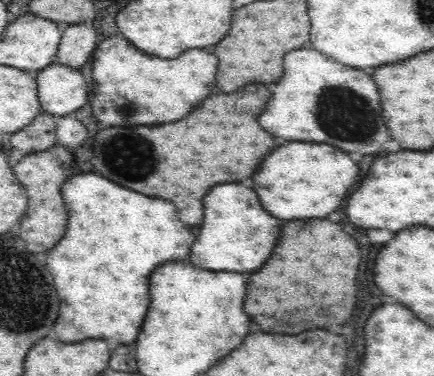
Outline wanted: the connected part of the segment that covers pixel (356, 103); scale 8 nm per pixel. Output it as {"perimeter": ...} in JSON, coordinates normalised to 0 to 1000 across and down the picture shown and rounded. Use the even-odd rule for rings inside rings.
{"perimeter":[[[700,125],[691,136],[673,136],[664,157],[654,162],[654,210],[641,215],[627,263],[599,311],[599,332],[659,375],[705,375],[705,380],[765,380],[770,391],[783,391],[788,402],[825,402],[834,412],[866,407],[885,391],[885,380],[899,370],[894,343],[880,316],[880,285],[876,285],[876,242],[857,205],[848,205],[834,189],[820,189],[816,178],[797,178],[786,168],[770,168],[753,149],[742,146],[728,128]]]}

